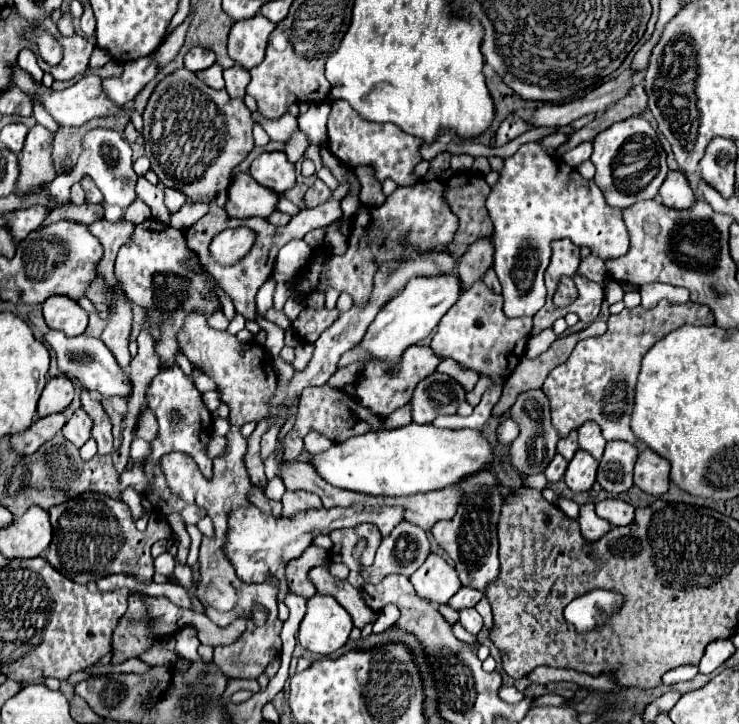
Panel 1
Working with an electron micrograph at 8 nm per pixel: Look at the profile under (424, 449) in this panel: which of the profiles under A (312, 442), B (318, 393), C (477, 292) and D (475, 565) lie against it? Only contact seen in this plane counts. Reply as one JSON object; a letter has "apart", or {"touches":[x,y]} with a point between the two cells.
{"A":{"touches":[322,452]},"B":{"touches":[346,438]},"C":{"touches":[455,428]},"D":{"touches":[471,473]}}

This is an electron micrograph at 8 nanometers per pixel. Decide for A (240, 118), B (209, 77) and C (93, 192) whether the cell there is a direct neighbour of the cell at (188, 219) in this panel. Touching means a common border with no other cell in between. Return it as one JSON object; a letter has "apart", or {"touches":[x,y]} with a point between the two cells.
{"A":{"touches":[197,201]},"B":"apart","C":"apart"}

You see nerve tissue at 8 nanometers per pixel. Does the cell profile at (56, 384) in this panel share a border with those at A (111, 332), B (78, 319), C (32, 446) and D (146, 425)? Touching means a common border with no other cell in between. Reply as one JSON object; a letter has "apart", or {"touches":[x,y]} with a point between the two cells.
{"A":"apart","B":"apart","C":{"touches":[49,415]},"D":"apart"}

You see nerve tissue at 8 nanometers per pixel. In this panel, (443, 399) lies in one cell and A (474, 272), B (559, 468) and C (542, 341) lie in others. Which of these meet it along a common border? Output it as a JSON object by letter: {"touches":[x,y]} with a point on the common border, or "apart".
{"A":"apart","B":"apart","C":"apart"}

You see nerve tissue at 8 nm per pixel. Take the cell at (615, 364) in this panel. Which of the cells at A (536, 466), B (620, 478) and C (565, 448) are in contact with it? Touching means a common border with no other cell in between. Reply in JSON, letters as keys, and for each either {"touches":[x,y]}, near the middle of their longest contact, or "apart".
{"A":{"touches":[549,412]},"B":{"touches":[624,441]},"C":{"touches":[568,433]}}

